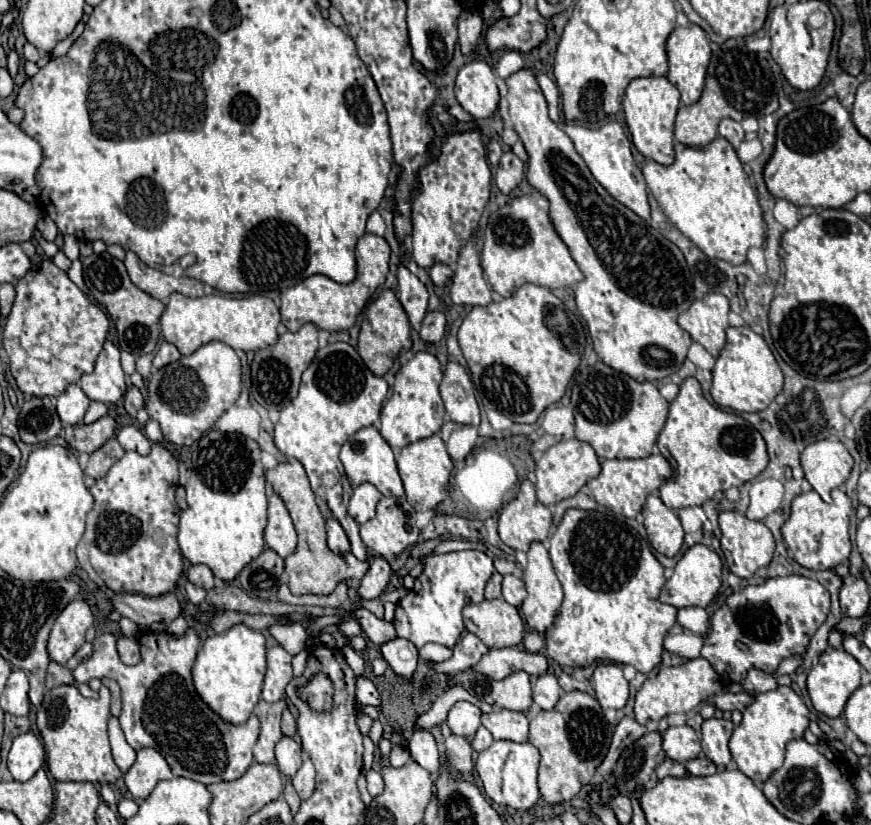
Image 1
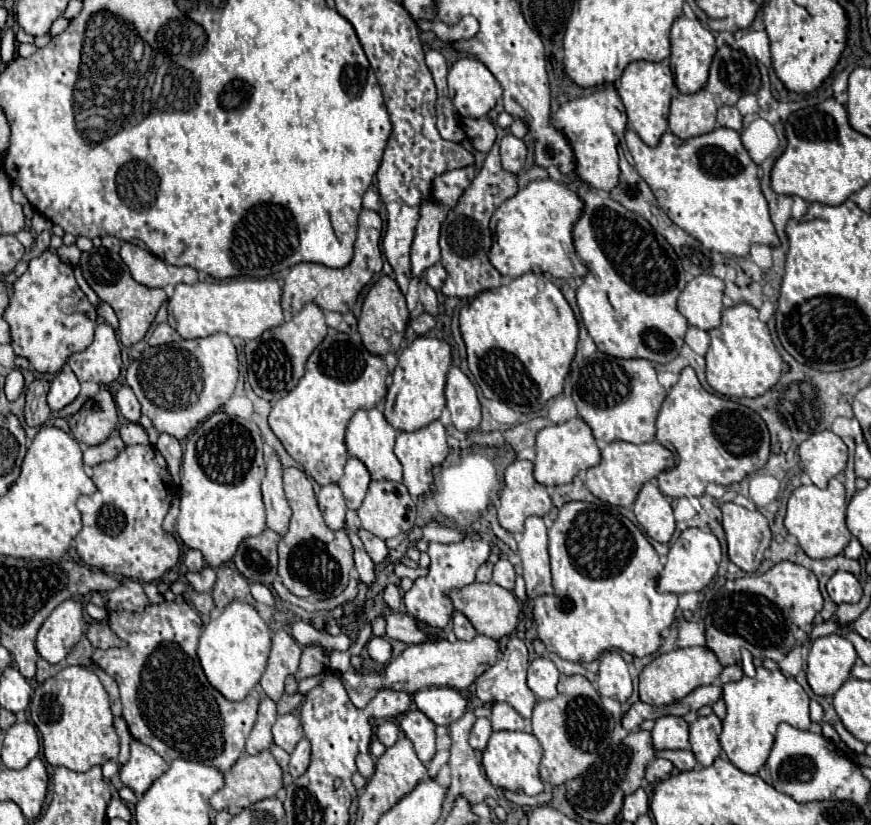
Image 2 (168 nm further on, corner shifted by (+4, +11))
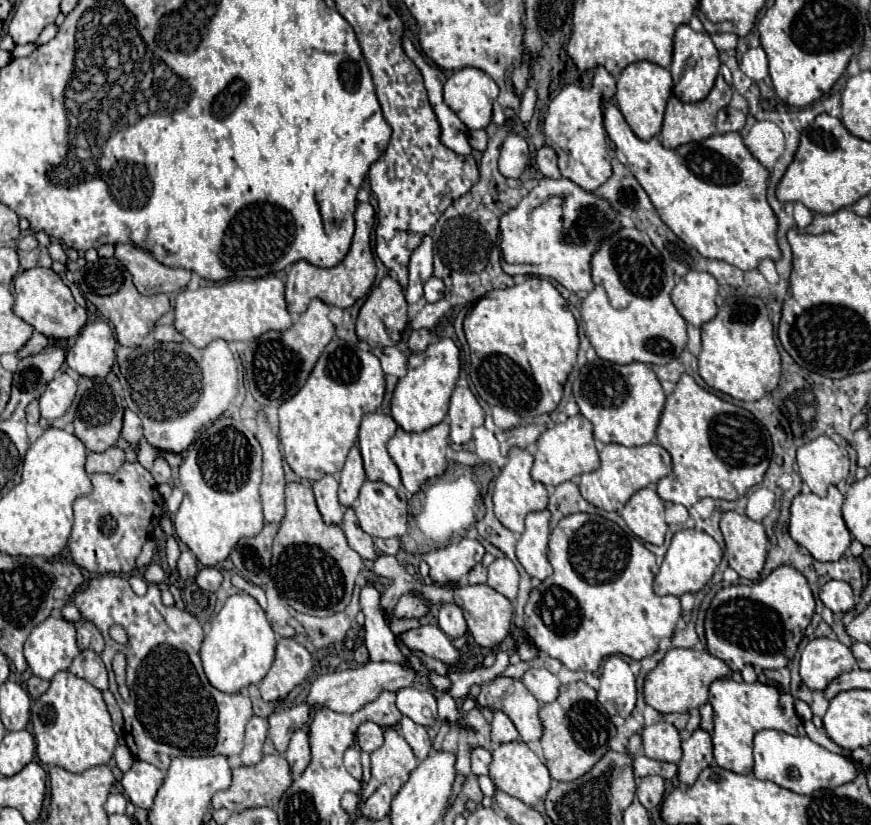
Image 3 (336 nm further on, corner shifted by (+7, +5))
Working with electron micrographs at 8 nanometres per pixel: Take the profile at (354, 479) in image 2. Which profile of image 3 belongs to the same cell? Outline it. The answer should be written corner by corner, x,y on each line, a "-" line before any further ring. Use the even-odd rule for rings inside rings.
352,447
346,459
346,465
342,469
342,479
340,479
340,489
338,489
338,497
340,497
340,505
342,507
354,507
360,487
366,481
366,473
364,473
364,465
362,465
362,457
358,447

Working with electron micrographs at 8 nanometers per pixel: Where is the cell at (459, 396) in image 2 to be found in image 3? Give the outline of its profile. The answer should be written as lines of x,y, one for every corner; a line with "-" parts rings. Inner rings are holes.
456,387
450,397
448,425
450,439
454,443
468,443
472,431
484,423
484,409
478,405
474,393
468,387

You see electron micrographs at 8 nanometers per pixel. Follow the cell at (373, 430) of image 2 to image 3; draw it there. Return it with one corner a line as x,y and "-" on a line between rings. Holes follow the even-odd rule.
366,413
358,431
358,447
364,459
368,479
384,481
390,487
400,487
400,471
386,451
386,445
396,429
398,425
390,415

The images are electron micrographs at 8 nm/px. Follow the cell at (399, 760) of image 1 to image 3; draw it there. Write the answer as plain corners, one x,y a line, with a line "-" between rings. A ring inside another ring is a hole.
368,721
368,723
362,723
362,725
358,727
356,741
358,741
358,745
360,745
362,751
372,753
372,751
376,751
378,747
382,747
382,743
384,743
384,731
382,731
382,727
378,727
376,723
370,723
370,721

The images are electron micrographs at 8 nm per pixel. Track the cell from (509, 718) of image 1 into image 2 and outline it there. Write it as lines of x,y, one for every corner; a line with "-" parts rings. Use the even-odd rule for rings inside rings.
493,703
491,707
491,725
493,731
523,731
525,721
519,717
519,713
507,705
507,703

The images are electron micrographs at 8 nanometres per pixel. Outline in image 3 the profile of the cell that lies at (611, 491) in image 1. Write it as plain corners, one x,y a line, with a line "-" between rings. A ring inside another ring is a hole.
608,443
600,451
600,461
602,461
600,469
582,475
580,493
588,503
592,503
604,511
618,511
620,513
624,503
628,503
628,499
636,491
640,491
646,485
656,483
658,479
672,473
670,453
656,443
642,445
642,447
624,447
618,443

